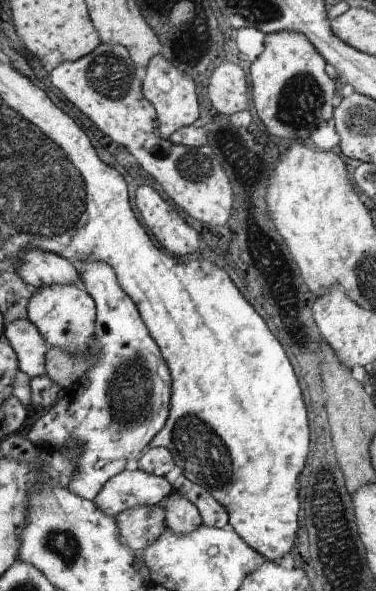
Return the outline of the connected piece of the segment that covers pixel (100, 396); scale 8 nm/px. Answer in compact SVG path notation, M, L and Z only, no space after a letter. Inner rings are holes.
M93 259L75 261L73 264L75 269L78 269L81 285L87 293L91 294L91 297L94 297L97 306L95 336L101 343L101 353L97 357L97 363L93 363L89 371L82 375L77 383L60 392L63 397L59 397L51 407L44 411L43 417L34 422L28 437L35 444L39 443L48 447L67 447L69 443L77 445L81 449L81 455L77 457L75 471L67 488L71 493L76 493L77 497L93 501L107 481L123 472L129 459L138 459L166 425L170 413L173 378L170 366L167 365L158 342L151 337L138 306L119 285L115 269L107 263L93 261Z

